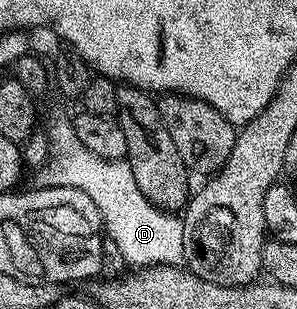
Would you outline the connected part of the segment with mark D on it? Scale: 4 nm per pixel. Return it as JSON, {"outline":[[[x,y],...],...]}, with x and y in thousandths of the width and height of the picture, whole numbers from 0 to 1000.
{"outline":[[[202,366],[172,379],[162,398],[162,456],[168,463],[168,534],[155,547],[155,573],[141,579],[145,602],[152,605],[263,605],[273,618],[290,618],[296,638],[310,638],[310,650],[323,650],[333,670],[343,673],[350,686],[350,722],[364,738],[364,761],[384,770],[384,786],[397,796],[397,812],[428,838],[438,851],[455,851],[455,867],[465,871],[502,871],[512,864],[529,864],[535,858],[599,858],[616,848],[620,838],[620,741],[613,738],[613,709],[603,699],[586,699],[572,693],[569,680],[529,670],[508,644],[502,644],[485,621],[458,599],[455,563],[444,560],[434,524],[421,518],[364,518],[337,511],[330,498],[310,495],[290,472],[276,469],[263,440],[256,440],[256,424],[249,417],[246,388],[226,372],[215,375]]]}

